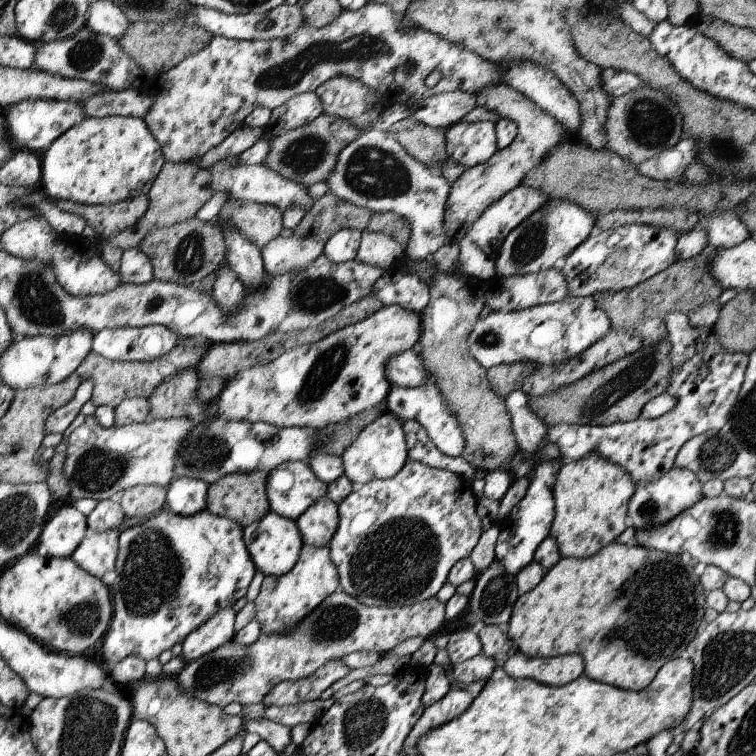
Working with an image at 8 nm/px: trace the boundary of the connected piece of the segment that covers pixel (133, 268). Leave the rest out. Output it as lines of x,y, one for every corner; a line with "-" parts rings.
136,248
123,250
122,260
120,261
121,282
135,285
148,284
154,280
153,266
150,258

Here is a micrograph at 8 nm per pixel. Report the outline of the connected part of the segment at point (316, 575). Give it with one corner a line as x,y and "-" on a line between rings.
304,545
300,551
298,562
284,576
265,576
260,593
254,601
256,618
260,623
261,634
290,634
314,608
318,608
328,596
339,590
339,574
332,562
330,547
314,548

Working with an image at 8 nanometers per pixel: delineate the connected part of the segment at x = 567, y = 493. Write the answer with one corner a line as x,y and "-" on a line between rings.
588,454
582,460
567,460
554,482
555,517
550,536
556,541
561,557
590,558
613,543
629,527
627,510
634,496
635,484
624,468
598,456

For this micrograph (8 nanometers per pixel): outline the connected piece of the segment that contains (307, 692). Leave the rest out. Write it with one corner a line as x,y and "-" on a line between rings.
342,658
330,660
320,666
314,674
298,681
282,681
269,694
266,694
262,704
265,708
272,706
292,706
299,702
320,699
322,692
334,682
346,677
352,668
348,668

